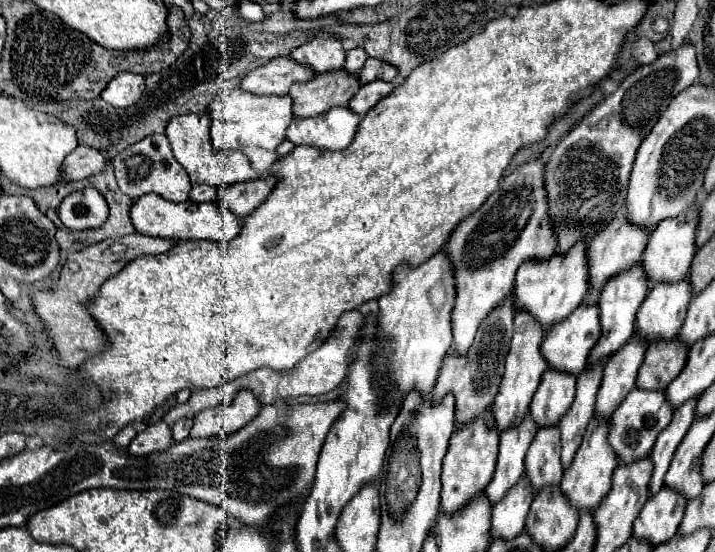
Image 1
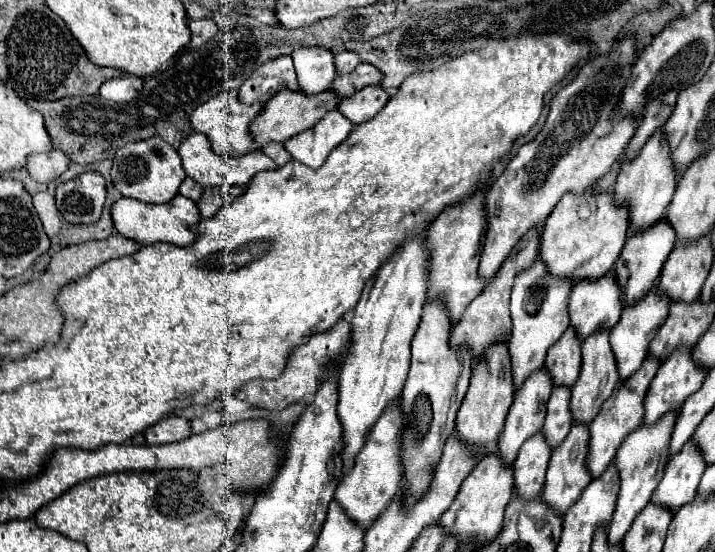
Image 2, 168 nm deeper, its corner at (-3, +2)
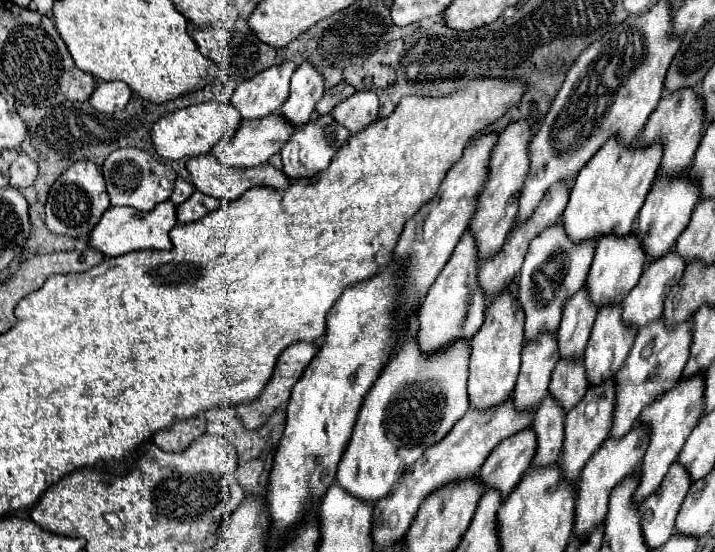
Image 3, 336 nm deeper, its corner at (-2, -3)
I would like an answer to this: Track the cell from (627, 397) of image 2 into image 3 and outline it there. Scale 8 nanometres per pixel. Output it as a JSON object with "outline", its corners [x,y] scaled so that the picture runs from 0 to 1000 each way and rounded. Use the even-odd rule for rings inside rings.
{"outline":[[[913,585],[913,592],[902,592],[888,611],[888,625],[880,636],[880,650],[874,665],[860,683],[860,741],[852,792],[869,795],[885,774],[885,759],[910,730],[916,730],[927,712],[933,712],[947,687],[964,647],[964,585],[958,592],[933,596],[927,585]]]}

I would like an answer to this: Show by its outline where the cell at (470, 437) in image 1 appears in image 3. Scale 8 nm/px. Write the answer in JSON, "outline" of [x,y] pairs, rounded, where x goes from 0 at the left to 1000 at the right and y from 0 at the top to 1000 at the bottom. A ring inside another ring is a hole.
{"outline":[[[717,513],[709,527],[695,534],[698,542],[681,556],[678,585],[667,600],[659,621],[659,658],[656,658],[656,737],[667,745],[681,745],[706,730],[723,694],[726,679],[726,647],[734,625],[731,618],[731,571],[723,549],[723,513]]]}

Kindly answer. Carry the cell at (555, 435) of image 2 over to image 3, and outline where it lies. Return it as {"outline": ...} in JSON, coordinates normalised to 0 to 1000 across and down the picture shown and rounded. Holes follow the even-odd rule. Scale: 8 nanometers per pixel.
{"outline":[[[782,658],[773,668],[768,708],[790,748],[796,748],[818,719],[821,705],[824,694],[818,694],[818,672],[813,658]]]}

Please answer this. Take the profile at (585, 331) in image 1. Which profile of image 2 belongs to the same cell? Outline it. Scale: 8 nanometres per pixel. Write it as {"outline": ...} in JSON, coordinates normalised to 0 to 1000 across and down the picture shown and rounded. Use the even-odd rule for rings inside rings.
{"outline":[[[859,489],[836,507],[806,511],[797,533],[797,587],[814,616],[836,598],[853,598],[870,569],[870,533],[859,518]]]}

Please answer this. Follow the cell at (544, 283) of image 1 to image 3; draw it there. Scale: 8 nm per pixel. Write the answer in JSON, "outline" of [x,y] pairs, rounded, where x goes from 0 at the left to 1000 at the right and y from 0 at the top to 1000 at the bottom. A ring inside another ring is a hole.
{"outline":[[[846,259],[846,266],[841,266],[841,274],[835,274],[835,281],[810,310],[796,346],[796,368],[785,389],[785,408],[799,440],[813,444],[818,437],[835,437],[846,426],[880,426],[880,418],[885,418],[891,382],[899,375],[899,364],[916,328],[922,292],[922,263],[869,274],[863,259]]]}

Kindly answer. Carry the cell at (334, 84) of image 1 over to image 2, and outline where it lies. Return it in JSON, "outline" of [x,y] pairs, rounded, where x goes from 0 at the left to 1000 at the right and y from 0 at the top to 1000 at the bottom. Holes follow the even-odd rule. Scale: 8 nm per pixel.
{"outline":[[[392,163],[389,170],[383,170],[383,178],[378,178],[366,192],[364,210],[355,217],[355,225],[350,225],[350,246],[355,250],[358,272],[364,272],[375,257],[400,257],[403,250],[431,236],[456,203],[467,199],[470,188],[473,188],[473,178],[462,163],[456,163],[453,170],[442,170],[442,174],[428,174],[422,167],[408,167],[408,163]]]}

